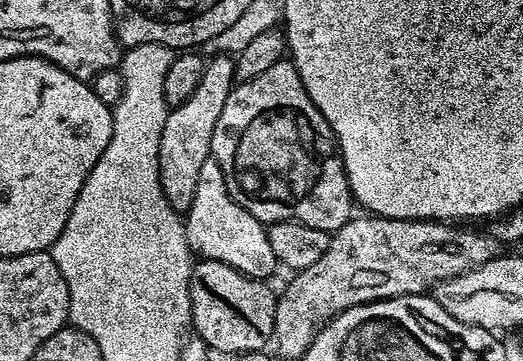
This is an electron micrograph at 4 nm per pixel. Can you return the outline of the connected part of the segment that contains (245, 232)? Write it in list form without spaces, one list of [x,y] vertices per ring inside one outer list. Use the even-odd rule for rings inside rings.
[[[211,155],[199,170],[199,183],[195,183],[195,203],[191,203],[188,213],[183,217],[185,238],[190,250],[198,258],[207,261],[218,261],[233,267],[243,275],[265,279],[273,268],[278,268],[275,251],[271,251],[271,243],[266,226],[251,211],[239,207],[235,199],[227,191],[227,179],[223,175],[223,167]]]

